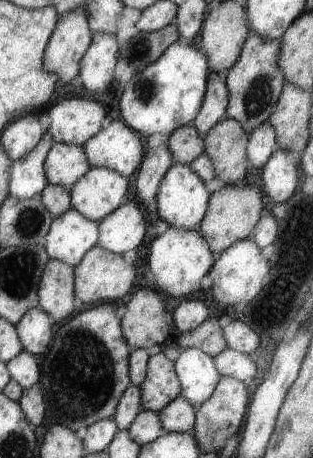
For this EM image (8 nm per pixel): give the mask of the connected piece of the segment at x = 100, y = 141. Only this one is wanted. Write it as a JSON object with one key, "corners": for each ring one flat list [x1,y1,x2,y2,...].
{"corners":[[117,120,91,137,83,147,93,167,119,171,127,178,137,172,144,160,139,133]]}

